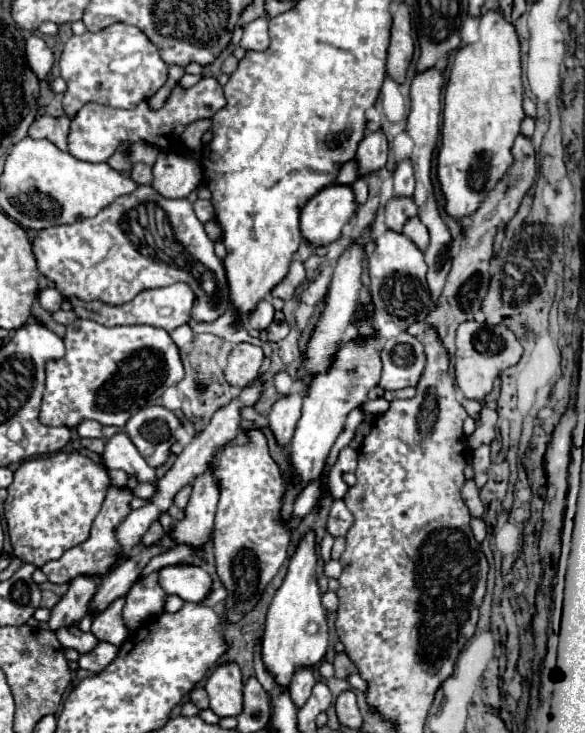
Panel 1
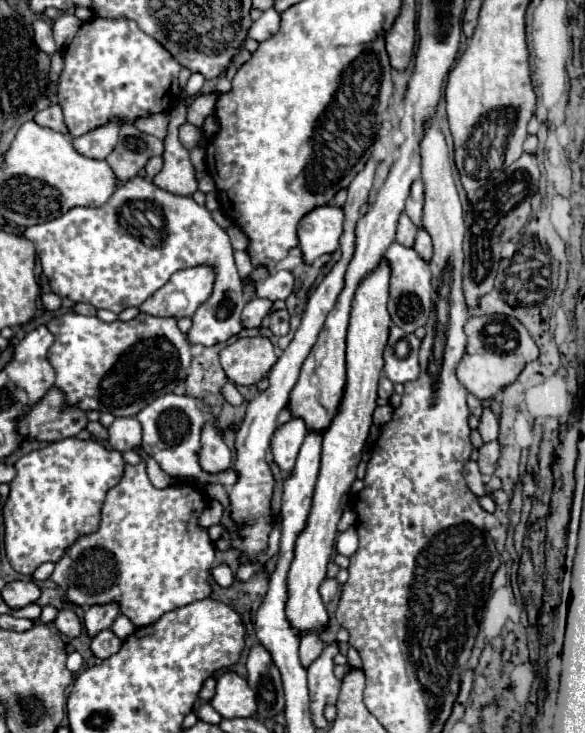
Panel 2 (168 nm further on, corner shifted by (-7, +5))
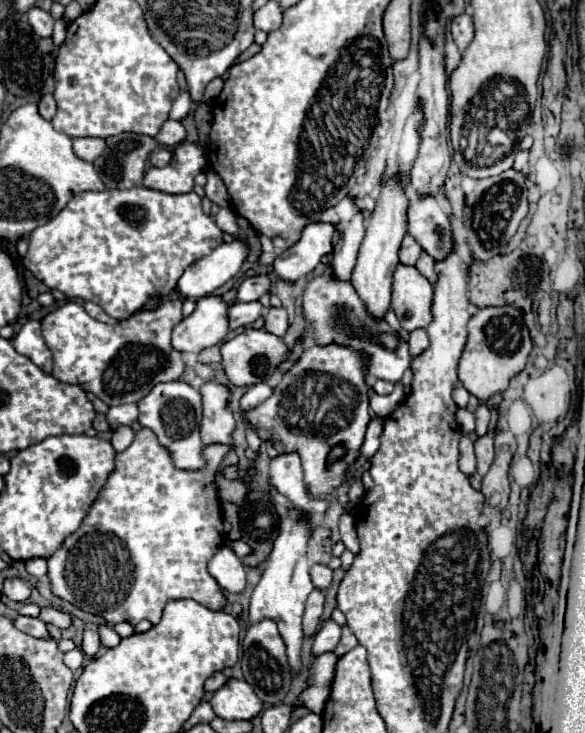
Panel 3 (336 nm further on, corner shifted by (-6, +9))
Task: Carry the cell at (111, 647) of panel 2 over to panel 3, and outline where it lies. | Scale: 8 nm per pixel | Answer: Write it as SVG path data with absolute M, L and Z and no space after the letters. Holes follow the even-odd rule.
M99 626L99 638L101 638L101 644L105 646L105 648L113 648L113 646L117 646L119 644L119 634L113 630L113 628L109 628L109 626Z

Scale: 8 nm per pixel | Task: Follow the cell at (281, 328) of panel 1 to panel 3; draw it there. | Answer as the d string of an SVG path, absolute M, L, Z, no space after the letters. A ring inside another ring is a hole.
M269 308L265 314L265 330L275 334L275 336L283 336L287 332L289 320L287 320L287 310L285 308Z

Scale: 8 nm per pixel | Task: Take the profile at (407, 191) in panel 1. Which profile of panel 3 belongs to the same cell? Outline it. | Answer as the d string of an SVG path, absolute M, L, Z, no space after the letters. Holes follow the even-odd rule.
M409 192L409 228L407 232L417 240L423 252L435 262L445 260L453 252L451 224L437 198L421 200L415 192Z

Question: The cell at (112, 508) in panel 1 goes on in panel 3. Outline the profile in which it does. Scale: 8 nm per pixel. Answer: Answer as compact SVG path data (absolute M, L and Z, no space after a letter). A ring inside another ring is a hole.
M141 428L135 434L133 444L117 454L115 468L81 526L67 536L61 548L47 560L51 592L83 612L101 616L111 624L129 622L135 626L141 620L157 624L167 600L171 598L191 598L209 610L223 610L227 600L217 580L207 572L207 562L225 542L215 472L231 448L233 444L203 446L201 456L205 456L205 468L197 472L177 470L171 462L169 450L161 448L157 442L155 432Z

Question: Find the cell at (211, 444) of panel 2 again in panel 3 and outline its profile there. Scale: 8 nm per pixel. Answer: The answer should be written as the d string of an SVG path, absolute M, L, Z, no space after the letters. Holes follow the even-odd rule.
M215 380L203 382L201 386L203 396L203 420L201 420L201 440L203 444L229 444L231 434L235 430L235 418L227 408L231 390L225 384Z

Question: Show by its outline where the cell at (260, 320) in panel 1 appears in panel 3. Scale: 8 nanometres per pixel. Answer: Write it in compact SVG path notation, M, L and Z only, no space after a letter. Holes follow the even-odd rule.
M237 302L233 306L229 306L229 312L227 312L227 318L229 318L229 328L235 330L235 328L241 328L241 326L249 326L253 324L259 316L261 316L261 302Z

